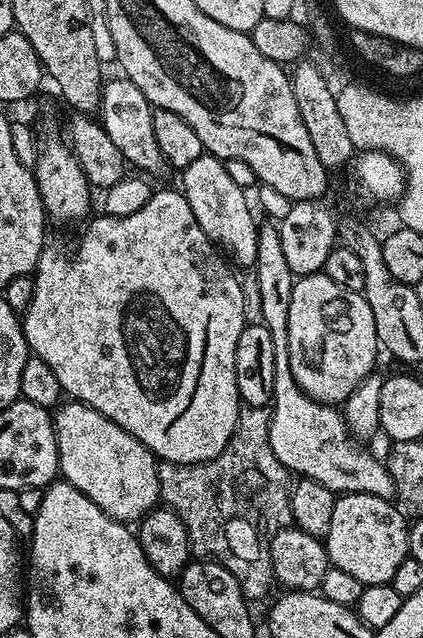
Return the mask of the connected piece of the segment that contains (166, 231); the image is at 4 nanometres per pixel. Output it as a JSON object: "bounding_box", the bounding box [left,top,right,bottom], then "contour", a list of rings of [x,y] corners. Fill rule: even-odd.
{"bounding_box":[20,190,248,465],"contour":[[[155,190],[148,205],[136,209],[136,213],[128,217],[105,213],[99,216],[99,219],[91,218],[85,224],[87,227],[78,239],[78,248],[71,255],[66,255],[65,249],[54,242],[40,253],[40,261],[32,276],[32,301],[20,315],[29,354],[48,361],[52,373],[56,373],[56,381],[60,381],[63,392],[71,400],[87,403],[92,409],[104,413],[104,417],[116,421],[120,429],[132,433],[132,437],[139,439],[159,460],[183,465],[212,461],[221,451],[225,451],[238,424],[240,400],[236,385],[236,341],[240,341],[240,333],[248,326],[244,319],[244,295],[241,293],[239,276],[232,270],[223,252],[204,233],[204,229],[200,229],[200,224],[196,222],[196,217],[192,217],[192,209],[181,190]]]}

